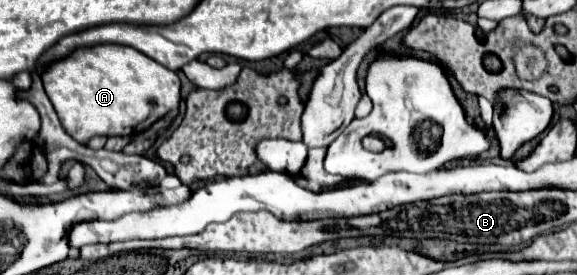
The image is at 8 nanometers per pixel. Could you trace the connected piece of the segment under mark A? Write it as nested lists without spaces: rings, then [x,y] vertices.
[[[118,43],[76,47],[70,55],[48,63],[42,81],[64,131],[82,145],[96,135],[138,135],[180,103],[180,79],[174,71]]]

